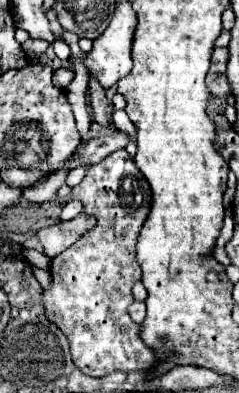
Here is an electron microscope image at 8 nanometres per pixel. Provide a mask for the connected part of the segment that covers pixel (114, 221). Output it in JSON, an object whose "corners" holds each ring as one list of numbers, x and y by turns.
{"corners":[[126,150,110,154,106,160,90,166,86,170,84,180,72,188,70,200,78,198,84,204,84,212,96,216,98,224,94,230,84,234,76,244,64,250,60,256,52,260,52,288,44,290,42,300,46,306,46,316,64,332,70,342,70,352,74,364,88,376,106,376,110,372,134,372,134,370,150,370,156,366,156,354,140,340,140,326,128,316,128,306,134,302,132,284,140,280,142,272,136,262,136,238,144,220,148,218,152,196,150,186,142,172,136,168,134,160]]}

